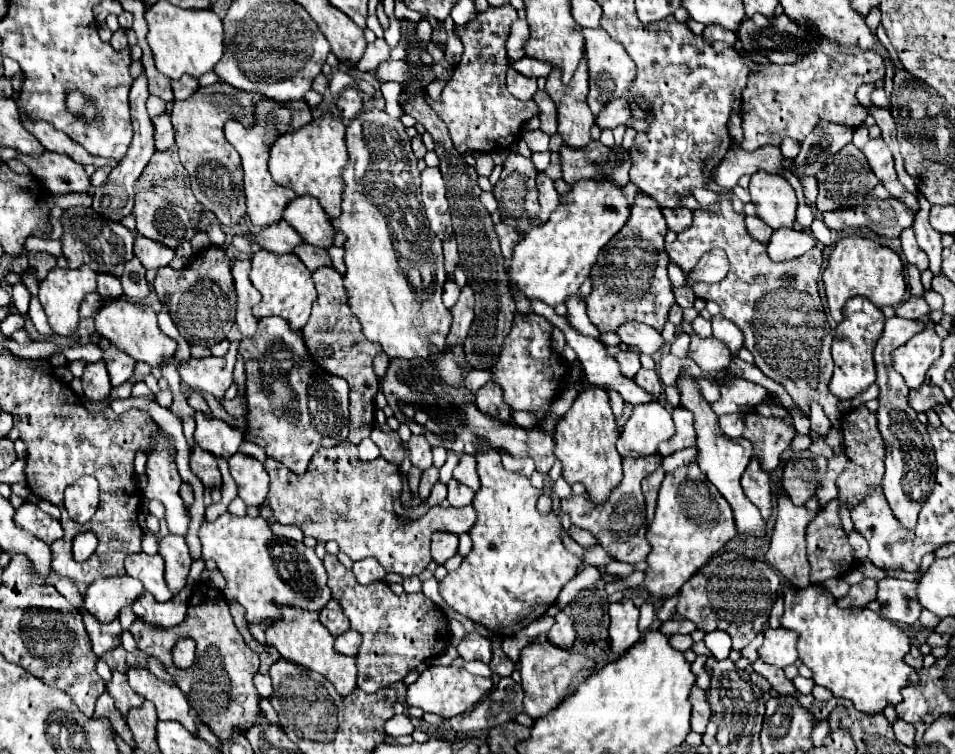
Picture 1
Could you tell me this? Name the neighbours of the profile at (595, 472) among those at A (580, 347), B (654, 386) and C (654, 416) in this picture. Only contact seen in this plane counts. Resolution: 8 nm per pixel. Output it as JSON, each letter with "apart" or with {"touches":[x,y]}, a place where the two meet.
{"A":{"touches":[596,385]},"B":"apart","C":{"touches":[616,442]}}

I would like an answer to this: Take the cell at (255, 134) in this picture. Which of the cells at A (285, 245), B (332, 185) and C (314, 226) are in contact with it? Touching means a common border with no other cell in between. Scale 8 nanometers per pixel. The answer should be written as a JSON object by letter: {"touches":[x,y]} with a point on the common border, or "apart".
{"A":{"touches":[273,223]},"B":{"touches":[269,169]},"C":{"touches":[285,205]}}

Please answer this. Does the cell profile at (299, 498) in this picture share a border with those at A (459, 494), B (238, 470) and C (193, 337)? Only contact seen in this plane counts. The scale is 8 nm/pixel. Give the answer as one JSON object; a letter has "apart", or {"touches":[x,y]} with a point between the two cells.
{"A":{"touches":[461,506]},"B":{"touches":[268,479]},"C":"apart"}

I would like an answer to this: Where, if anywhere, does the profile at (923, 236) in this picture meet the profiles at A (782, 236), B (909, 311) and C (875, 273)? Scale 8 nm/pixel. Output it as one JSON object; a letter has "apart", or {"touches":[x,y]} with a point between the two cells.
{"A":"apart","B":"apart","C":"apart"}

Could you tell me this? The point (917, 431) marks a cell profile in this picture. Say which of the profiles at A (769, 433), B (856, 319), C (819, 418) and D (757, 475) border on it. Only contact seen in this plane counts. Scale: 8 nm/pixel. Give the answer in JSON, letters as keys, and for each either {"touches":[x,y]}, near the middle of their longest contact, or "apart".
{"A":"apart","B":{"touches":[874,348]},"C":"apart","D":"apart"}

